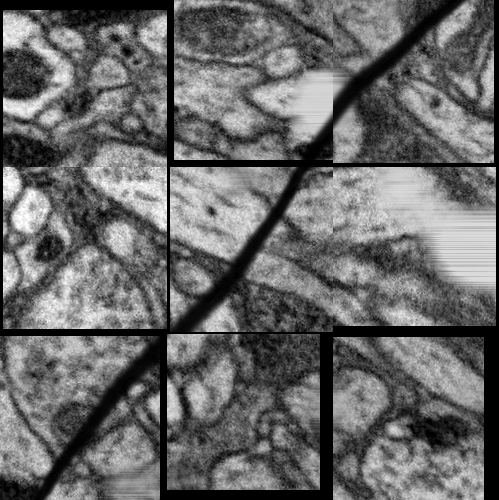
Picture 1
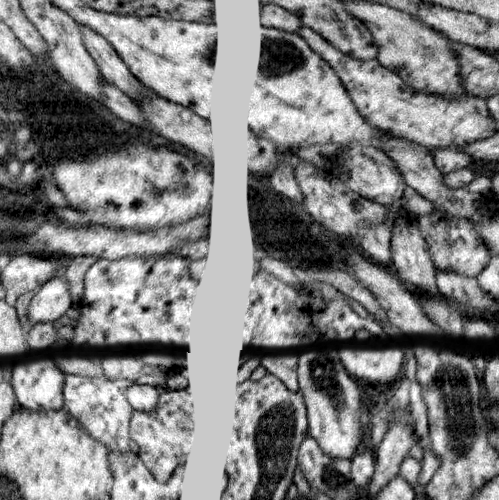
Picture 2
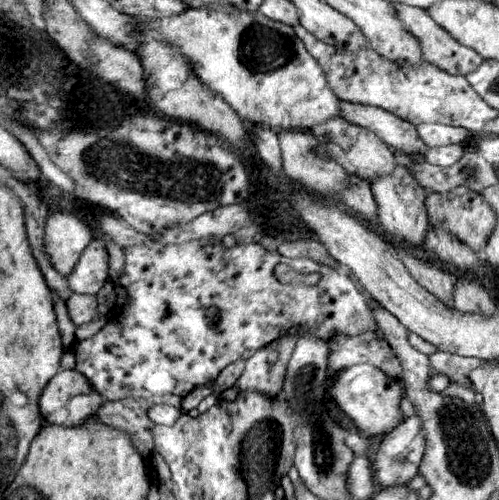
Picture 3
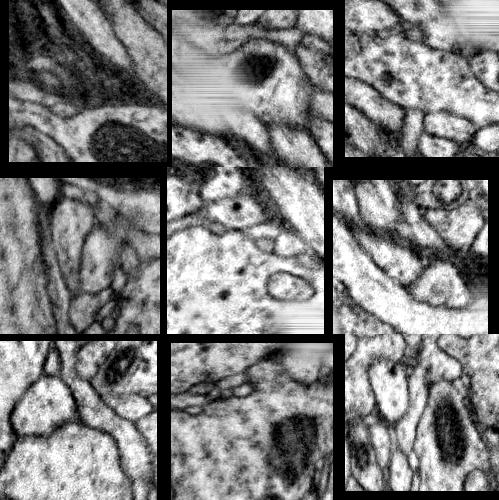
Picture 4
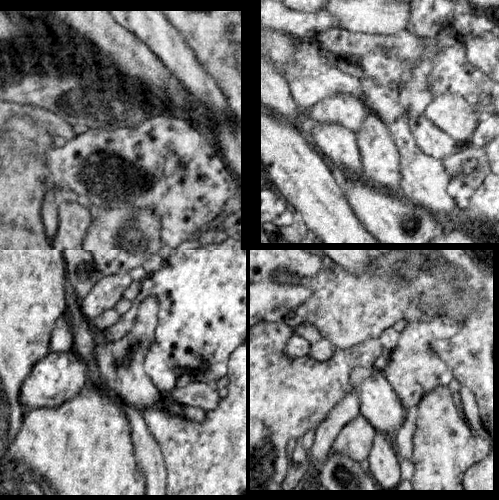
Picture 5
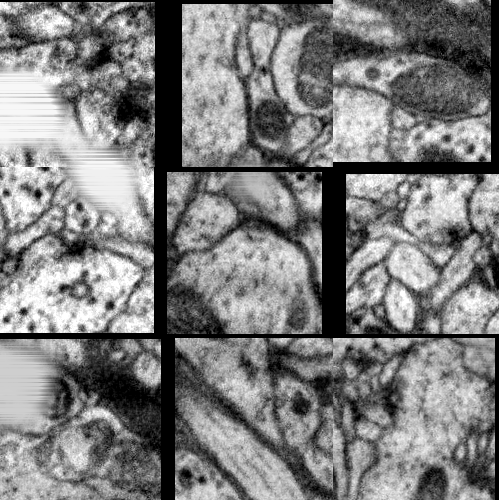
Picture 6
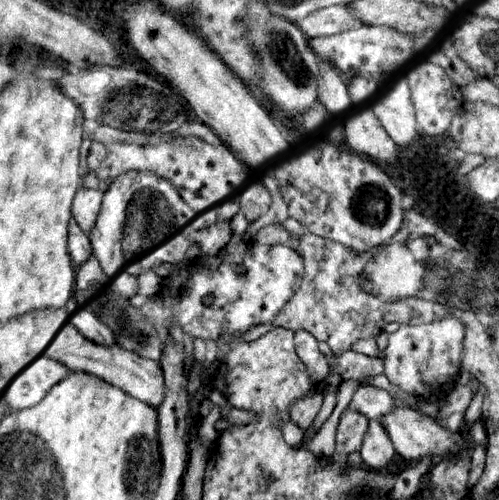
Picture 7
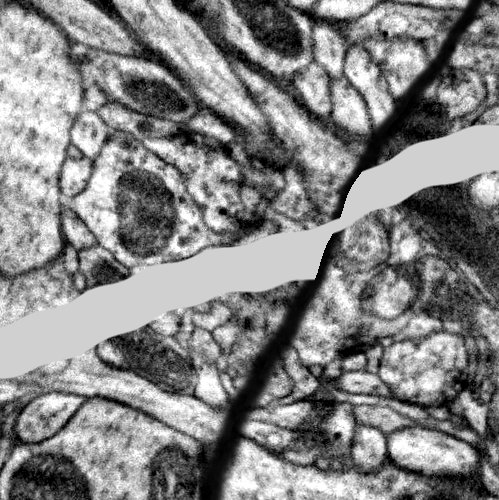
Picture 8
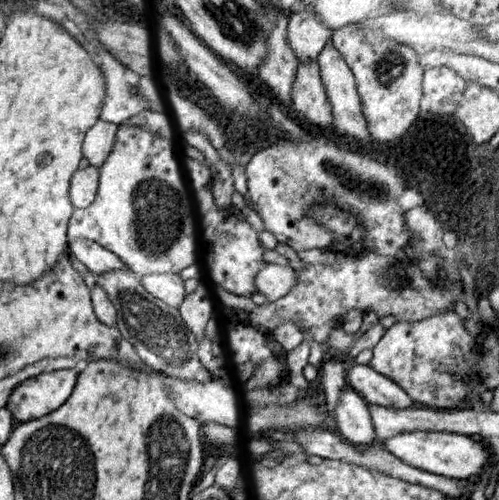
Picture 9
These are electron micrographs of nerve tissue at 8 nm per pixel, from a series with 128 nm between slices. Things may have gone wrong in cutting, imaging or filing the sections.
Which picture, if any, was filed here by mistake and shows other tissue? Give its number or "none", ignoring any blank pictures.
1

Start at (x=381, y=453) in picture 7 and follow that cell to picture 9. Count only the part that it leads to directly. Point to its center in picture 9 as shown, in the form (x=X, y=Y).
(x=353, y=421)

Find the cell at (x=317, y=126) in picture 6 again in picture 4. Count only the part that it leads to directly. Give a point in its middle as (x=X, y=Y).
(x=82, y=313)

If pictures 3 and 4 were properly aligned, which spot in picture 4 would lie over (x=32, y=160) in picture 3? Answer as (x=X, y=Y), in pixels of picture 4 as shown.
(x=49, y=140)

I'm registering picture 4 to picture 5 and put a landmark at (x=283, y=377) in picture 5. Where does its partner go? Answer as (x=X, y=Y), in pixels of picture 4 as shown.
(x=307, y=392)

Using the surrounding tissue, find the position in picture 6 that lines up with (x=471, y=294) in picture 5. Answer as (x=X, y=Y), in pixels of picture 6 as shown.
(x=140, y=477)

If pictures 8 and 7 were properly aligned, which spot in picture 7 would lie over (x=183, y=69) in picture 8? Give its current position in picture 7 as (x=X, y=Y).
(x=190, y=84)

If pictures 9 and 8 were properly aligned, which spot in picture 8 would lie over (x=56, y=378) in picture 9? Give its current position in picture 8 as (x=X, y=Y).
(x=53, y=406)

